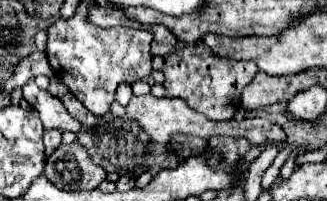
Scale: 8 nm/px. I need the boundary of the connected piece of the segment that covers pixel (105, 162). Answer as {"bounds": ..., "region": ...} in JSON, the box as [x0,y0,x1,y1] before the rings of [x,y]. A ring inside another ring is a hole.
{"bounds":[48,77,284,177],"region":[[[50,77],[48,93],[58,97],[60,101],[66,103],[68,113],[82,123],[82,129],[76,133],[76,141],[80,141],[82,147],[88,149],[90,159],[100,165],[108,173],[118,173],[118,175],[130,175],[138,177],[140,173],[150,173],[156,175],[160,169],[172,169],[180,163],[178,157],[166,151],[166,143],[174,133],[186,133],[194,137],[208,139],[212,135],[236,135],[236,137],[246,137],[252,145],[264,145],[268,141],[284,141],[284,131],[276,123],[270,123],[268,119],[244,119],[244,121],[210,121],[202,113],[196,113],[190,109],[182,99],[158,99],[154,95],[144,95],[144,97],[132,97],[126,107],[122,107],[118,101],[112,103],[110,111],[96,117],[92,115],[74,95],[68,95],[68,87],[60,83],[60,79]]]}

